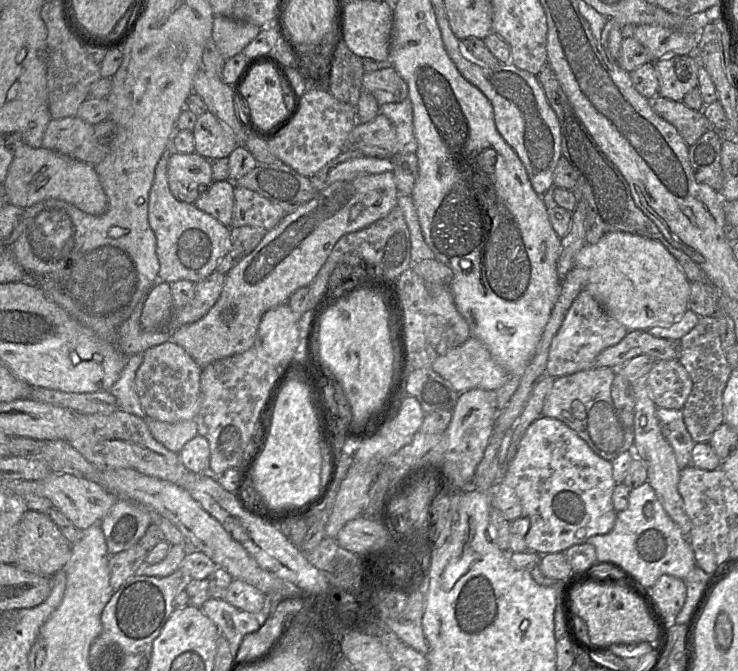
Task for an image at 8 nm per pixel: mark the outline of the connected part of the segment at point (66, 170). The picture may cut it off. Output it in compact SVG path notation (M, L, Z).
M44 147L17 148L3 184L7 191L8 203L23 209L43 200L57 199L87 214L100 216L109 206L94 166Z

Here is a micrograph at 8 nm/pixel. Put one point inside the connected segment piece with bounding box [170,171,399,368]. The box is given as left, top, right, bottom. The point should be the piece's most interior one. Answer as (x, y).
(290, 255)

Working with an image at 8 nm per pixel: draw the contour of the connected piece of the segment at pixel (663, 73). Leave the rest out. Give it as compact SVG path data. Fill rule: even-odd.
M694 54L676 55L654 61L659 78L659 94L682 101L687 93L699 86L700 61Z

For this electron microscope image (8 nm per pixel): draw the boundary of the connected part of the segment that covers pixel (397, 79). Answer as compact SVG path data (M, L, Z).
M393 66L365 72L363 91L371 93L380 106L387 103L399 103L409 97L407 83Z

